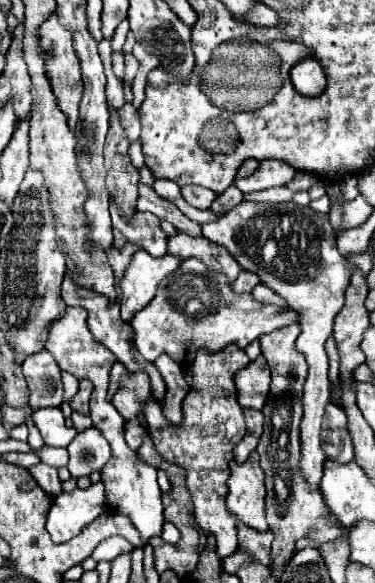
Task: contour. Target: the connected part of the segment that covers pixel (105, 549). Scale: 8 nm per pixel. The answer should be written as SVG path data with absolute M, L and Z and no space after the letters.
M114 537L114 539L102 541L102 543L94 549L92 557L94 557L96 561L100 561L100 557L104 557L106 561L112 561L112 559L116 559L116 557L122 555L122 553L130 553L130 543L128 543L124 537Z

